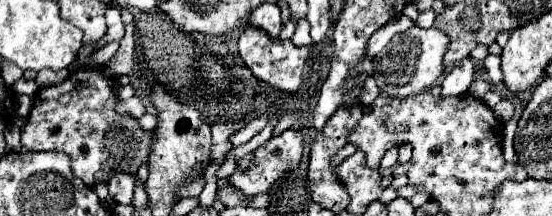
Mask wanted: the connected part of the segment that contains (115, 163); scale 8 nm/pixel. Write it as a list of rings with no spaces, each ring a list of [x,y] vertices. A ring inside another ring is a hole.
[[[77,70],[65,82],[41,88],[23,126],[21,144],[35,152],[67,154],[73,174],[87,182],[87,186],[109,180],[113,170],[137,172],[151,152],[151,132],[143,132],[135,118],[115,112],[119,88],[103,70]]]

